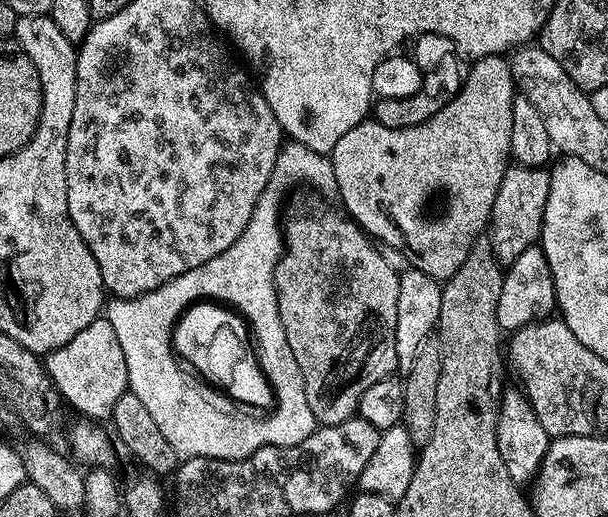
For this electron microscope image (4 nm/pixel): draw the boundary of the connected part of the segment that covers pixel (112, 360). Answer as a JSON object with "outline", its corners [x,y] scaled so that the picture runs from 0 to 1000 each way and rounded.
{"outline":[[[173,613],[140,629],[140,636],[133,636],[120,660],[82,681],[76,689],[74,708],[79,729],[102,770],[130,793],[135,805],[151,812],[181,812],[186,783],[192,783],[192,768],[212,754],[206,683],[199,683],[199,660],[192,660],[192,644]]]}

